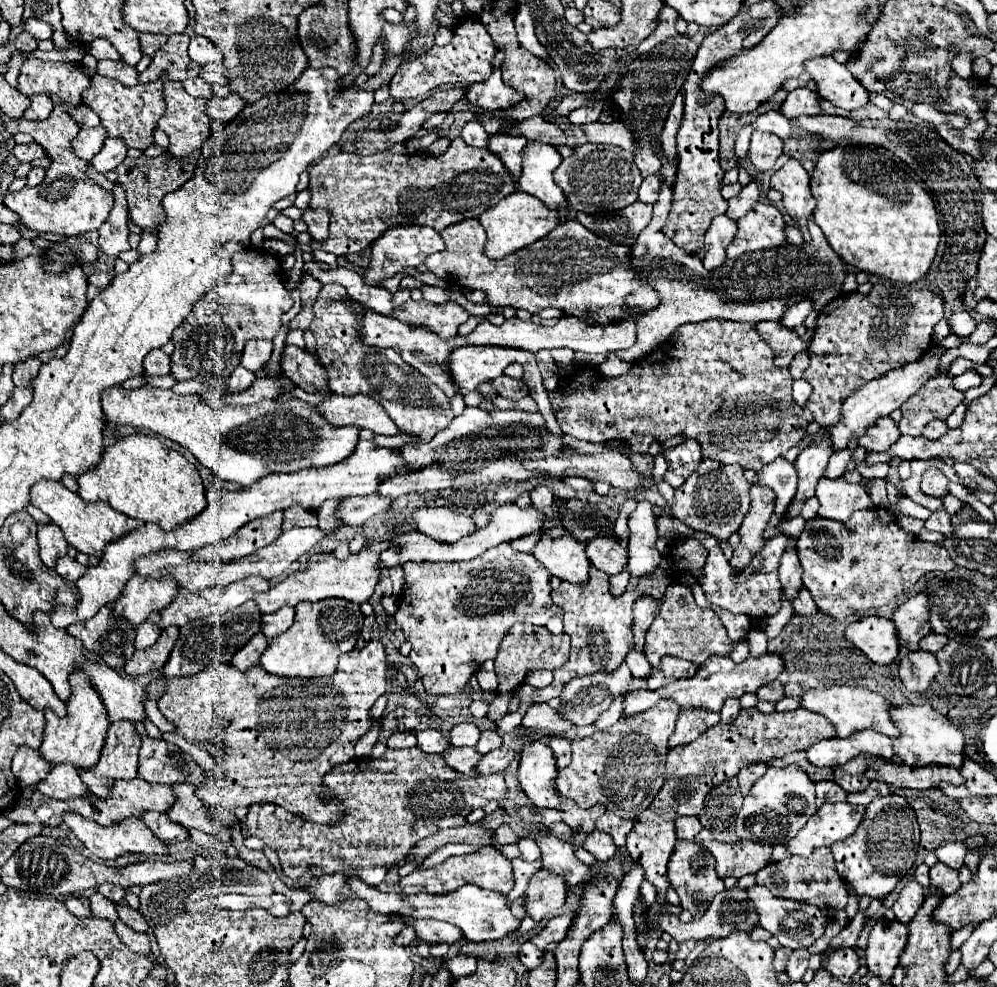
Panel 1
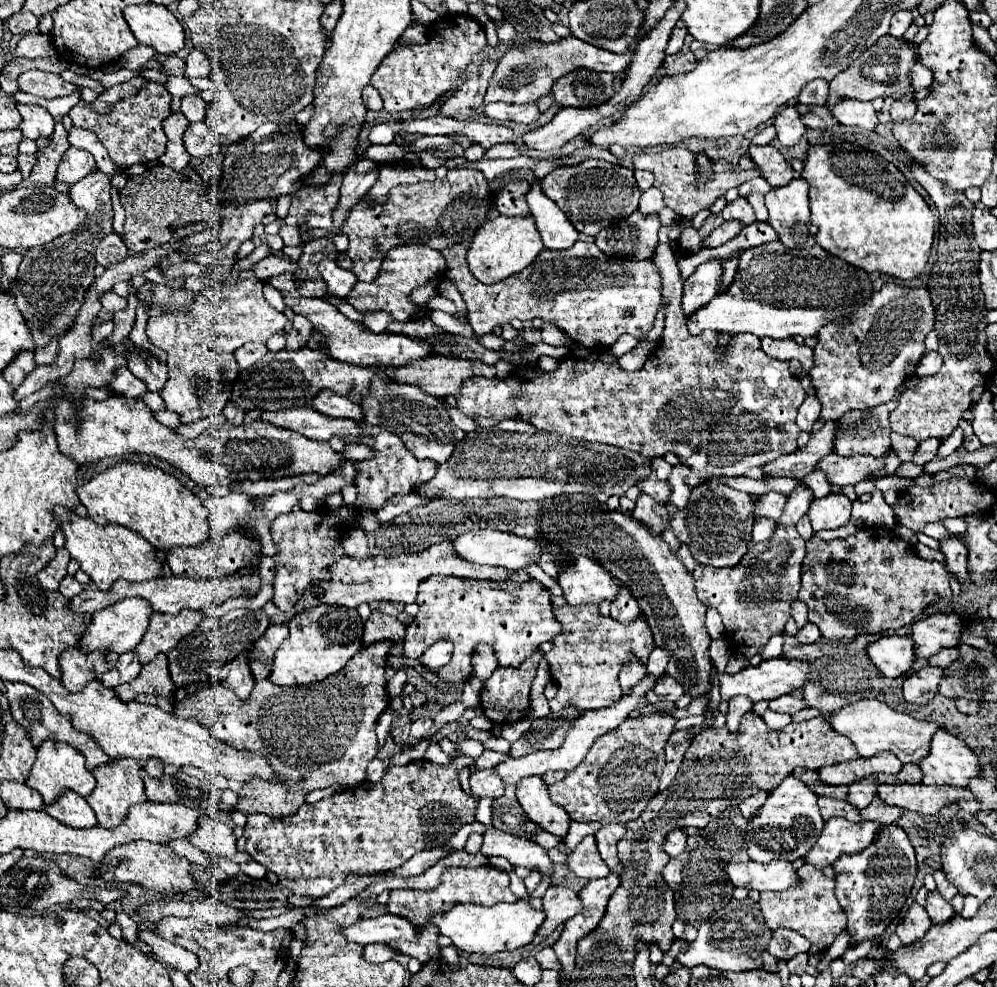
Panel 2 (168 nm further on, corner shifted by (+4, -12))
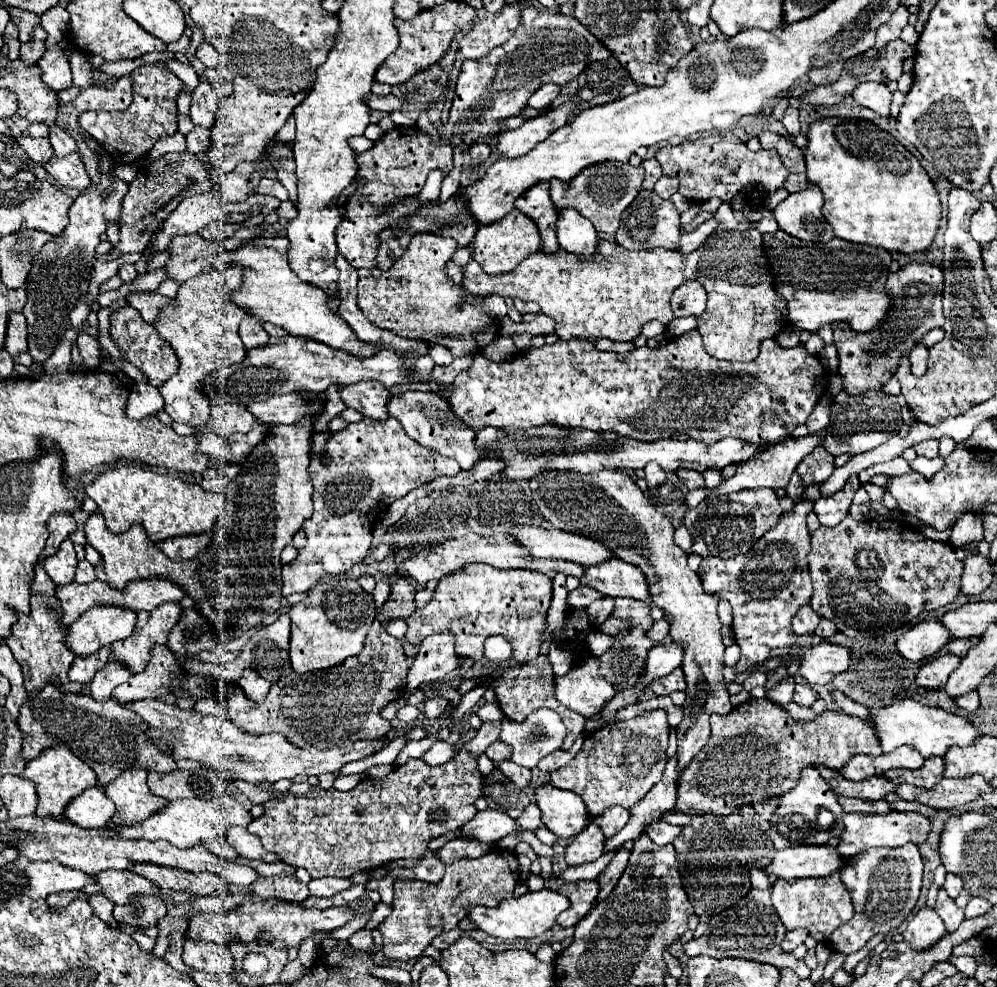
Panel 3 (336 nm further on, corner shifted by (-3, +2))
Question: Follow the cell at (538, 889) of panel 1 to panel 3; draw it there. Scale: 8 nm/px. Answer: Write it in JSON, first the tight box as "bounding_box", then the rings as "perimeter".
{"bounding_box":[557,882,599,928],"perimeter":[[[565,882],[559,890],[559,894],[565,894],[571,902],[569,910],[561,912],[557,918],[557,924],[567,928],[567,926],[575,926],[593,906],[595,906],[595,898],[599,892],[599,884],[593,882],[579,882],[579,886],[575,882]]]}

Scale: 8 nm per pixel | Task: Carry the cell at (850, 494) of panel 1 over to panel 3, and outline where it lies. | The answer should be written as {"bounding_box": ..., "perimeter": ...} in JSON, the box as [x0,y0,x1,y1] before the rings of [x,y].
{"bounding_box":[815,476,859,526],"perimeter":[[[851,476],[845,486],[831,494],[831,496],[821,496],[815,500],[815,514],[819,518],[819,522],[823,526],[837,526],[849,512],[849,506],[851,506],[851,500],[853,500],[853,494],[859,490],[859,478],[857,476]]]}

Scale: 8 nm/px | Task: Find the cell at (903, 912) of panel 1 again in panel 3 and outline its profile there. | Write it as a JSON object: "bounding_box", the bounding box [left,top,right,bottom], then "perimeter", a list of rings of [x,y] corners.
{"bounding_box":[903,906,945,950],"perimeter":[[[923,906],[915,912],[915,916],[909,920],[903,936],[905,940],[917,948],[917,950],[925,950],[929,948],[933,942],[937,942],[943,934],[945,934],[945,926],[943,920],[937,916],[937,912],[929,906]]]}

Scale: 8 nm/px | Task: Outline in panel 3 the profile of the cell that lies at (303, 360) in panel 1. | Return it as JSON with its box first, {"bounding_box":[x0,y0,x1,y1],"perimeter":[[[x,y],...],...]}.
{"bounding_box":[339,380,391,420],"perimeter":[[[371,380],[361,382],[361,384],[351,384],[345,388],[339,388],[339,394],[349,408],[359,410],[363,416],[385,420],[387,416],[385,400],[391,396],[391,392],[381,388],[381,384],[371,382]]]}

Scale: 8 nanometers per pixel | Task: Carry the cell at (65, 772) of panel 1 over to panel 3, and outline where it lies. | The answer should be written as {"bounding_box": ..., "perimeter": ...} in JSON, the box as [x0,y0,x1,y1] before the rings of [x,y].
{"bounding_box":[63,786,115,828],"perimeter":[[[93,786],[75,796],[65,812],[63,812],[73,824],[83,826],[83,828],[103,828],[111,822],[111,816],[115,814],[113,802],[105,798],[103,788]]]}

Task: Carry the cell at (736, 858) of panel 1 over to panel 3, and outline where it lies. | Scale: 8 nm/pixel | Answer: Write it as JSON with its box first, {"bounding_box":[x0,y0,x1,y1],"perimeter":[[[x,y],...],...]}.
{"bounding_box":[761,846,845,880],"perimeter":[[[791,846],[777,852],[777,856],[761,870],[767,876],[777,876],[785,880],[807,878],[807,876],[829,876],[833,870],[843,866],[845,858],[837,856],[831,846]]]}

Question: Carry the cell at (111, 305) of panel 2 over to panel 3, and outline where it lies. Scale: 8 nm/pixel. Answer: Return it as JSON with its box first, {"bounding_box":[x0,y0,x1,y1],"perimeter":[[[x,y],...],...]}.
{"bounding_box":[125,292,173,322],"perimeter":[[[129,292],[125,300],[135,310],[139,310],[147,322],[153,322],[157,308],[163,308],[163,304],[173,304],[172,298],[165,298],[159,292]]]}

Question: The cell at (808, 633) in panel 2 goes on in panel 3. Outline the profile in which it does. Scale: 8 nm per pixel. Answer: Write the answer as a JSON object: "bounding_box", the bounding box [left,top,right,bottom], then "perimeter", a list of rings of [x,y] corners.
{"bounding_box":[815,618,835,640],"perimeter":[[[821,618],[821,622],[819,622],[819,626],[815,628],[815,634],[819,636],[819,638],[823,638],[823,640],[827,640],[831,634],[835,634],[835,624],[831,622],[831,620],[827,620],[827,618]]]}

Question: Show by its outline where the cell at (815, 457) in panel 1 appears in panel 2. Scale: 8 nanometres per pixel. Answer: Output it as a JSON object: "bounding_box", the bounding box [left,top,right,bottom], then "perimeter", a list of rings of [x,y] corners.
{"bounding_box":[694,488,814,660],"perimeter":[[[796,488],[788,496],[784,512],[776,520],[776,530],[768,542],[750,546],[748,554],[736,566],[696,566],[694,570],[698,598],[720,612],[732,650],[746,660],[762,652],[774,634],[782,634],[784,624],[790,618],[790,602],[798,598],[802,560],[806,556],[806,542],[796,532],[796,522],[808,512],[812,500],[814,496],[808,488]]]}

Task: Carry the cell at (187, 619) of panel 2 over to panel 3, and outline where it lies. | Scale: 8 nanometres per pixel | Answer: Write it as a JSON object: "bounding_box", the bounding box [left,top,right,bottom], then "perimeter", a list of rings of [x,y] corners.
{"bounding_box":[111,602,183,674],"perimeter":[[[165,602],[153,612],[139,612],[135,632],[111,646],[111,660],[123,660],[131,674],[145,670],[151,658],[151,648],[155,644],[167,644],[167,638],[175,624],[181,620],[181,614],[183,608],[177,602]]]}

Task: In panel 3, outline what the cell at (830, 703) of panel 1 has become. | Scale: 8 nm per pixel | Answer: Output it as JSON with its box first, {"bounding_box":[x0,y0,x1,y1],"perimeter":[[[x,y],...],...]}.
{"bounding_box":[871,698,981,758],"perimeter":[[[909,698],[895,700],[891,706],[885,706],[885,708],[871,708],[871,720],[873,720],[873,728],[883,752],[891,752],[901,744],[907,744],[915,748],[923,758],[945,756],[949,746],[971,744],[981,734],[977,728],[971,726],[971,722],[965,716],[945,712],[941,708],[923,706]]]}

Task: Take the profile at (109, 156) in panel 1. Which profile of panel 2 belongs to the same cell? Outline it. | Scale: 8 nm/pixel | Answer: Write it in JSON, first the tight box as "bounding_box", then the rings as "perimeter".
{"bounding_box":[12,172,114,348],"perimeter":[[[92,172],[76,182],[70,192],[74,206],[86,212],[86,220],[76,232],[56,238],[44,248],[30,248],[24,252],[18,276],[12,282],[12,294],[16,306],[30,324],[36,348],[46,348],[50,340],[62,334],[82,306],[86,288],[94,282],[94,252],[104,236],[114,232],[112,228],[112,204],[110,204],[110,178],[104,172]]]}

